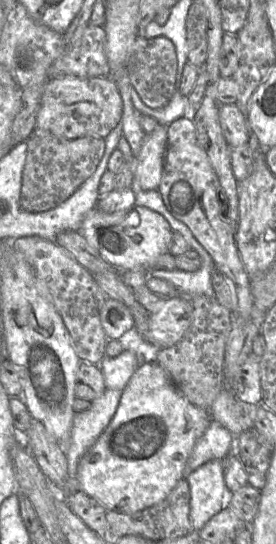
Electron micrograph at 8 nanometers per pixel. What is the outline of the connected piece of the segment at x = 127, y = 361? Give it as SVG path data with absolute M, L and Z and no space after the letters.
M124 350L114 358L104 355L102 374L106 389L123 391L139 365L136 353L131 350Z

